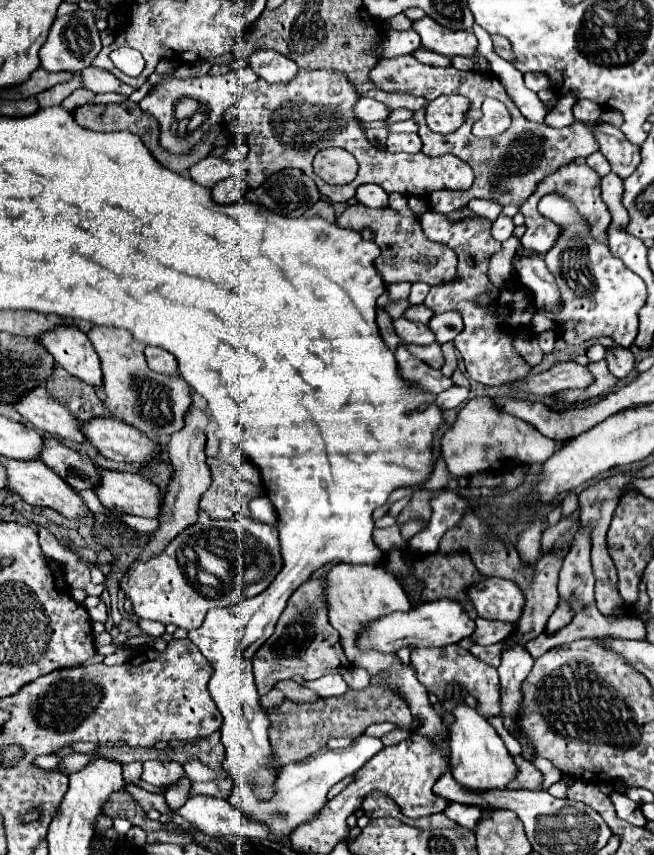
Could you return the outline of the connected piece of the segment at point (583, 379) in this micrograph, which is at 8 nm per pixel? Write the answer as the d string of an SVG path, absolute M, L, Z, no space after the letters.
M576 362L556 364L552 370L530 378L528 382L514 382L516 388L528 390L534 394L552 394L570 388L588 388L592 384L592 374L586 366Z

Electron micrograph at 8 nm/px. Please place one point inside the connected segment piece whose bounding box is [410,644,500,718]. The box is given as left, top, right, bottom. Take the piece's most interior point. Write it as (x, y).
(435, 667)

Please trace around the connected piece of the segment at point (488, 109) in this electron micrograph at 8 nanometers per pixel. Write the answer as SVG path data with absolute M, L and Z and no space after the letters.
M484 100L482 104L482 118L472 126L472 134L478 138L492 138L500 136L508 130L512 116L504 104L498 100Z

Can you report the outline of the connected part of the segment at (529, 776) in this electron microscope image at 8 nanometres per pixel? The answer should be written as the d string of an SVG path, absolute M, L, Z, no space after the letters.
M514 756L516 760L516 768L518 768L518 774L516 778L508 784L508 788L516 790L516 788L524 788L524 790L542 790L542 772L526 762L522 756Z

